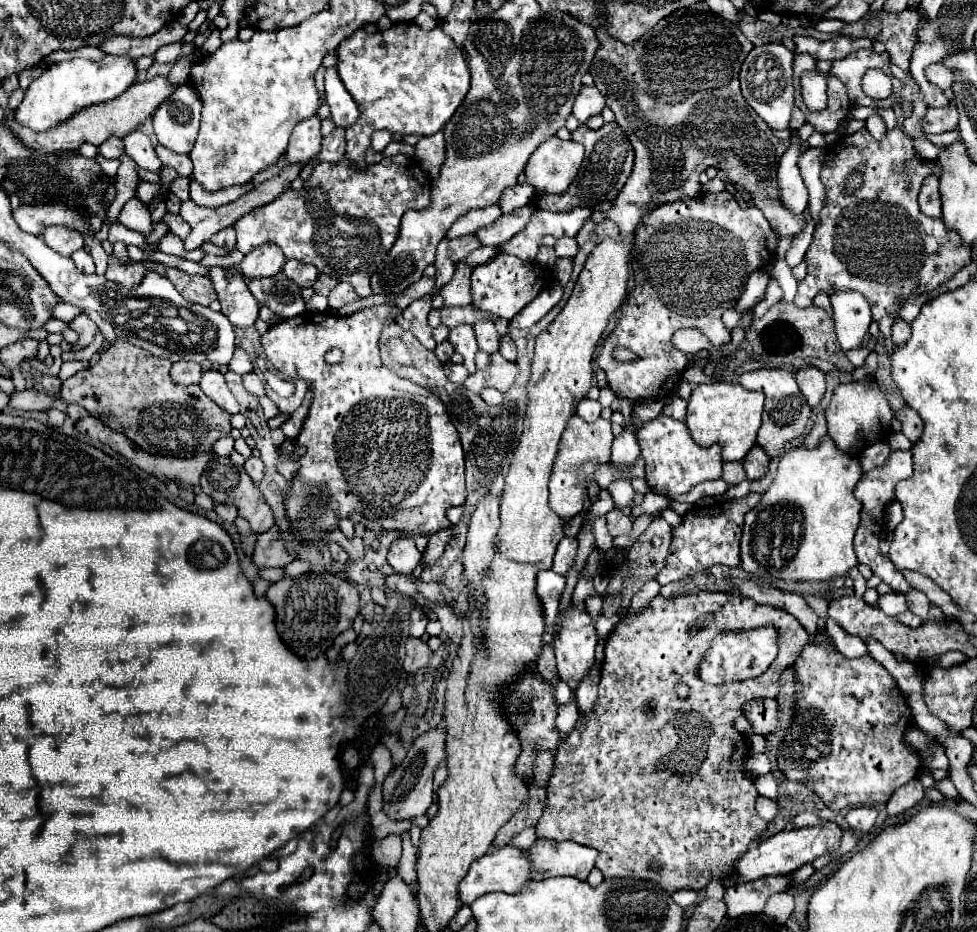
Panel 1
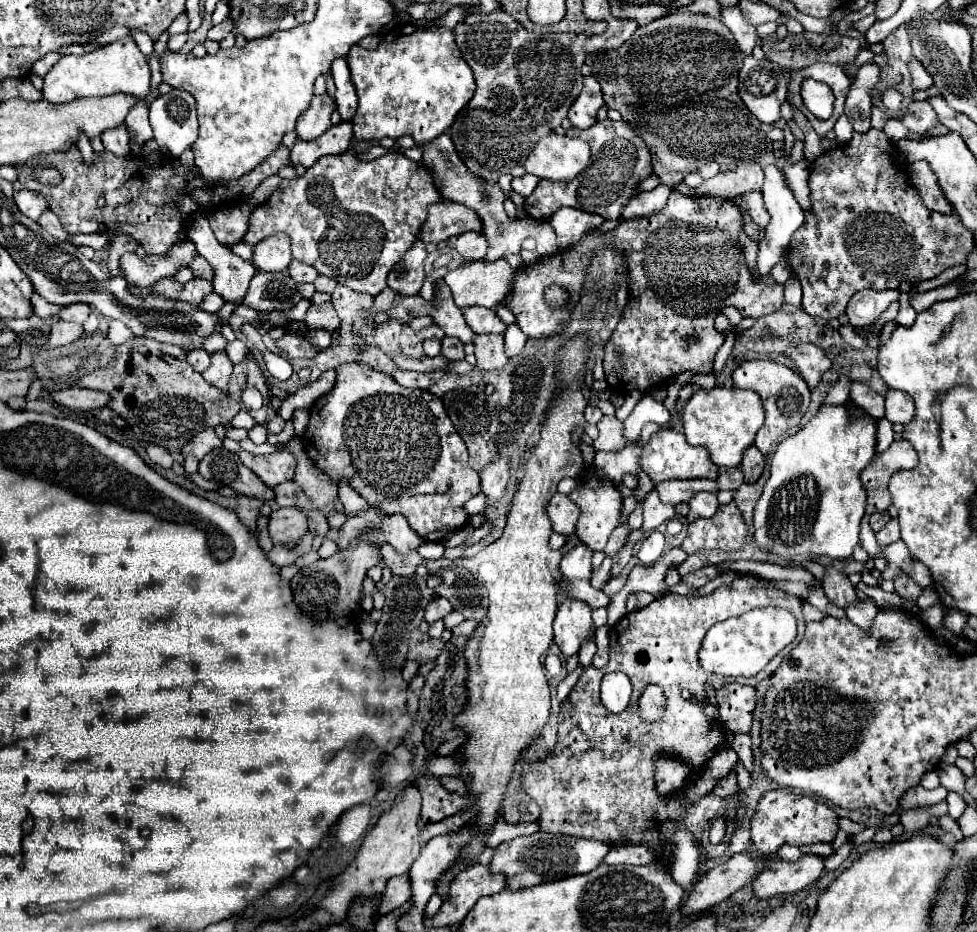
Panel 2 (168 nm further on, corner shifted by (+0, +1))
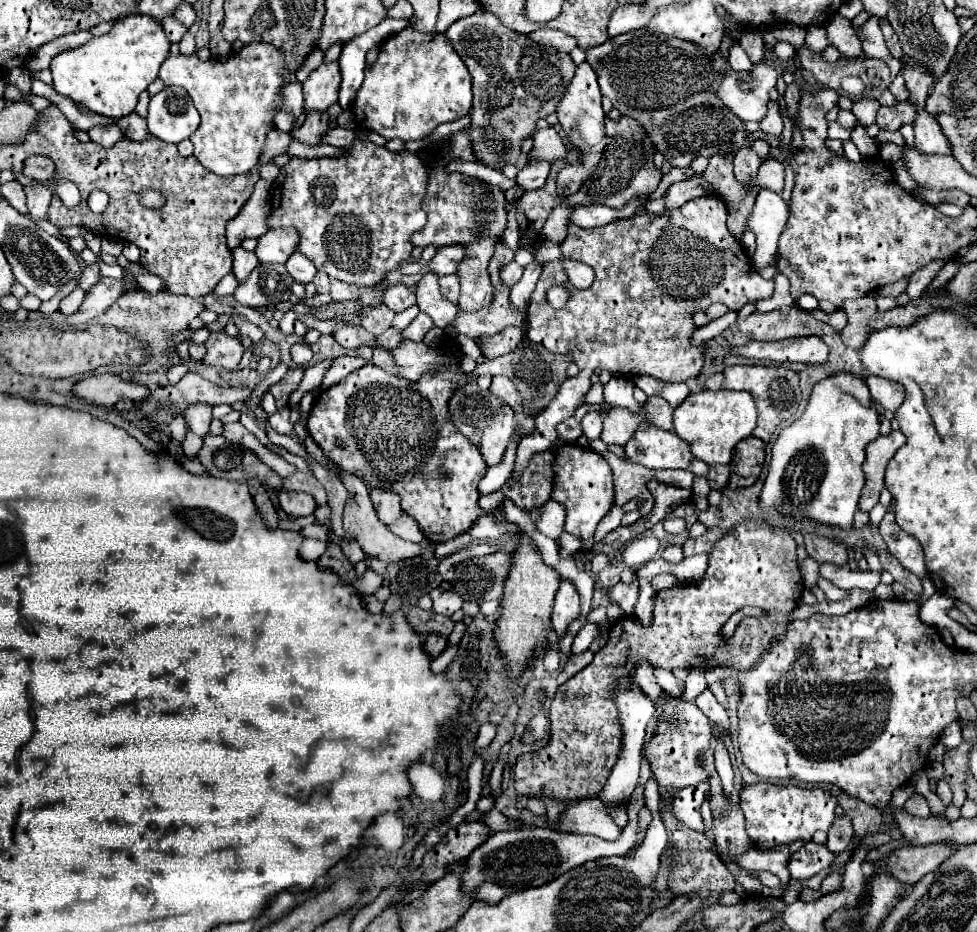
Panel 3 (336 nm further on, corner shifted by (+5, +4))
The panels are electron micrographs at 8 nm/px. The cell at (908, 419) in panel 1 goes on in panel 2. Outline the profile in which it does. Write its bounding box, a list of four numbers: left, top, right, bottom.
[886,389,914,423]

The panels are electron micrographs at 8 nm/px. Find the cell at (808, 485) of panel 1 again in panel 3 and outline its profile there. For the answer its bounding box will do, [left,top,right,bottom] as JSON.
[759,372,879,530]

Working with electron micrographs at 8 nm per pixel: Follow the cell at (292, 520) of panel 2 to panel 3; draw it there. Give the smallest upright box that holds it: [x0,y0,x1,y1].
[279,492,315,516]

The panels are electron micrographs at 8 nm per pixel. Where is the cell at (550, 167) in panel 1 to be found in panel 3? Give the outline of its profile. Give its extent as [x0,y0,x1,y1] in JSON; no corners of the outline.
[527,128,569,164]

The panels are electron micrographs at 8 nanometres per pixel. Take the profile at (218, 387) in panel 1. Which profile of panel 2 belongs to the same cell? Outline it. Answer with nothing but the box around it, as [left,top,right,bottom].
[202,351,234,393]

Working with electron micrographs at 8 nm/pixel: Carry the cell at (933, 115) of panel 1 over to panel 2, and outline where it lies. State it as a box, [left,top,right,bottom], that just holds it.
[898,101,938,135]

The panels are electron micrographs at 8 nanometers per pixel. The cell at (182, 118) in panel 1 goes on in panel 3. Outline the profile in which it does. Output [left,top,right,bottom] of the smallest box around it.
[147,86,199,144]

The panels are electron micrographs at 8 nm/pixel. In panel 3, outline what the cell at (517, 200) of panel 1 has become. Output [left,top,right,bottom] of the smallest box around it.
[517,162,549,192]

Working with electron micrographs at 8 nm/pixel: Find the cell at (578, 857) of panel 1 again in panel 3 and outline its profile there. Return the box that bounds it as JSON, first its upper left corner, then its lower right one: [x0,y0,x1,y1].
[461,759,650,904]

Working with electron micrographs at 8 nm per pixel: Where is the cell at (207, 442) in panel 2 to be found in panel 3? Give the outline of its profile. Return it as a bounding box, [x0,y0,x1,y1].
[185,404,211,438]

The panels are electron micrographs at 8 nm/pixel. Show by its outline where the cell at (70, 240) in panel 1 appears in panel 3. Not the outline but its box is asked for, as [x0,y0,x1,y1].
[25,184,53,220]

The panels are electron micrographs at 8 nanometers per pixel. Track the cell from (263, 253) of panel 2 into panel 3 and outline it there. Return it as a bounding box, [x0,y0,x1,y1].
[255,228,299,262]

